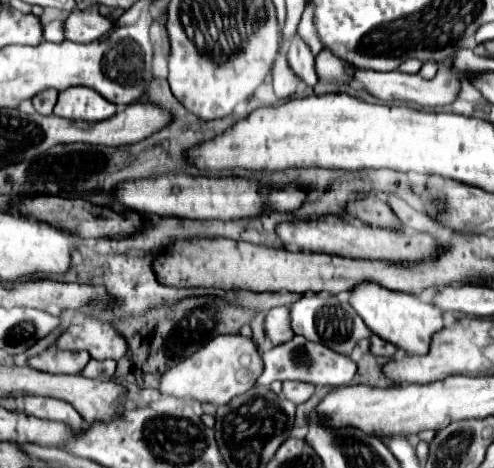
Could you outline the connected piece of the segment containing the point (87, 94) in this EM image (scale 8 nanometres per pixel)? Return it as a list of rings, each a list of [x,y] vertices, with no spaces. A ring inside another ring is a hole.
[[[68,87],[60,93],[54,107],[54,115],[64,119],[84,119],[84,121],[104,121],[110,119],[118,107],[106,101],[98,91],[90,87]]]

